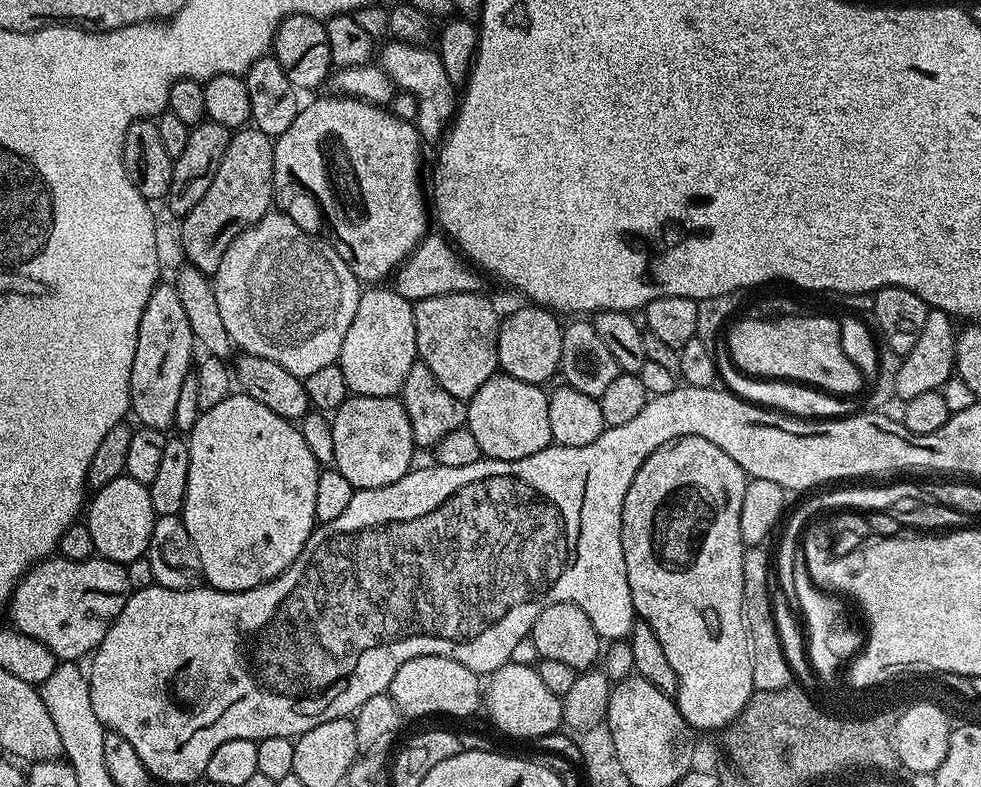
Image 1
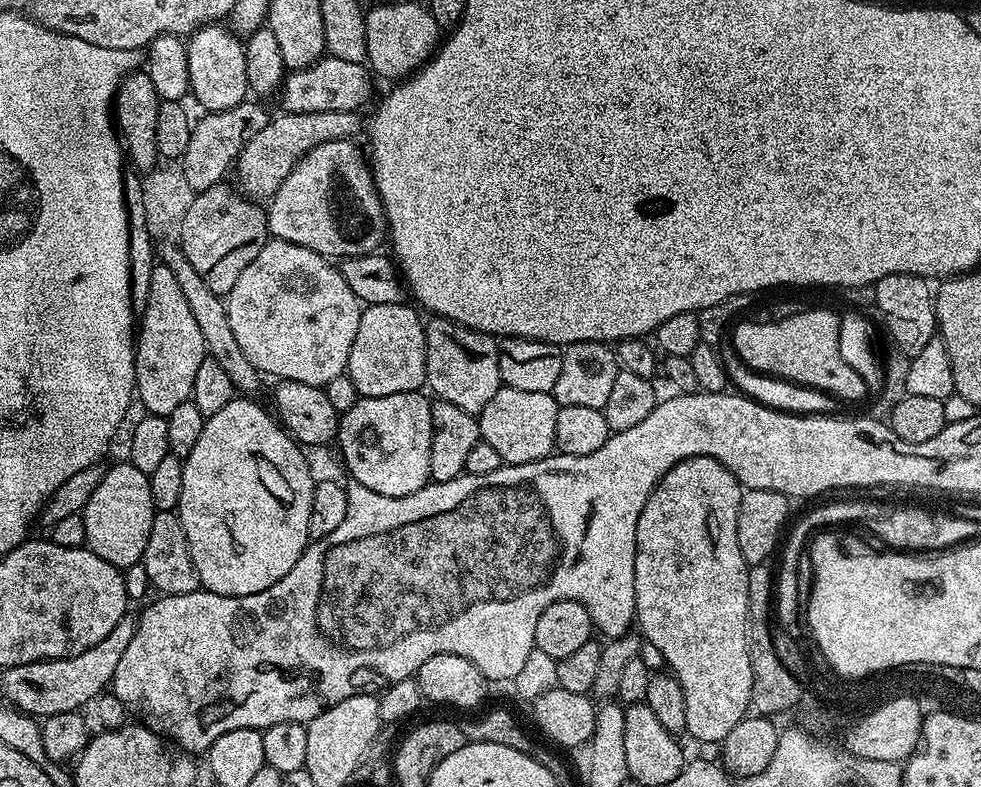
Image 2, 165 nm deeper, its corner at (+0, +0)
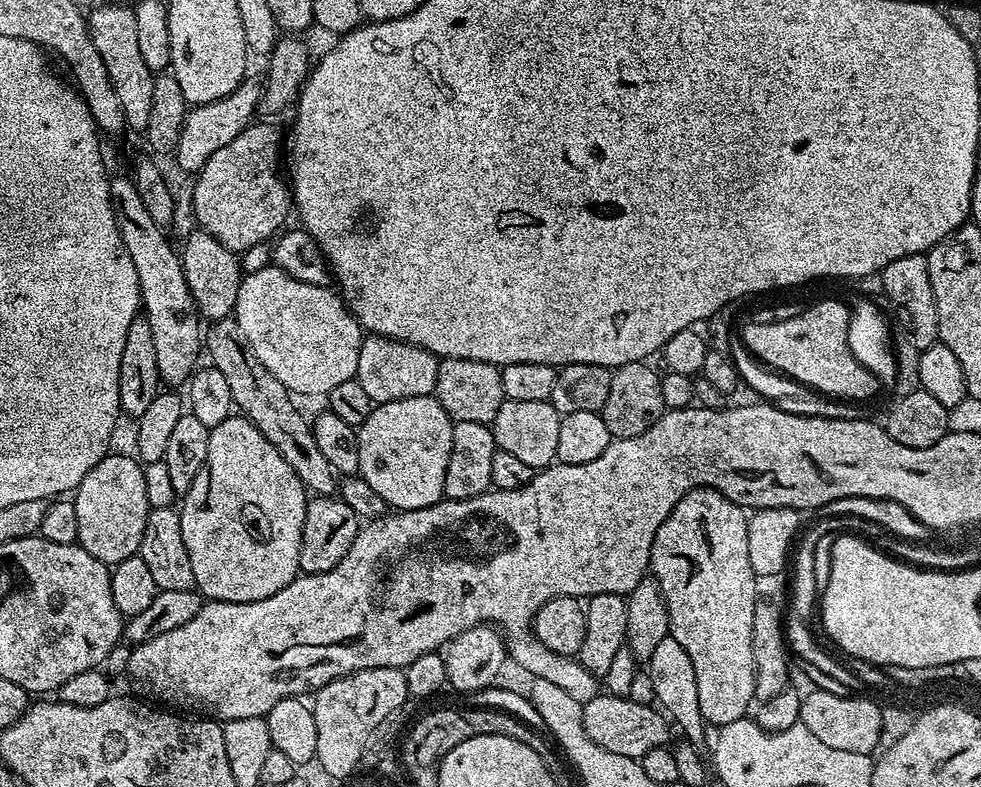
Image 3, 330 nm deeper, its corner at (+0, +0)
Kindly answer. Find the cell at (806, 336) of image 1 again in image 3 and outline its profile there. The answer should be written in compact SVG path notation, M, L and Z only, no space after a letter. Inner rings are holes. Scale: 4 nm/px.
M820 300L817 304L808 304L804 312L796 318L787 319L786 322L775 322L769 325L756 325L751 322L745 323L744 329L739 329L738 336L744 339L744 344L761 360L768 364L769 369L777 368L783 373L790 374L805 382L805 389L814 392L825 392L826 394L838 394L847 396L853 402L868 400L878 391L878 383L874 374L862 366L854 354L851 353L847 341L847 322L849 316L849 305L840 300Z

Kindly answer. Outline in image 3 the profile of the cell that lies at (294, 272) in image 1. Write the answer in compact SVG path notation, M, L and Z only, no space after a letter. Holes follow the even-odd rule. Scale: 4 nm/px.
M269 266L241 279L234 319L258 362L297 397L327 397L334 386L356 375L362 329L331 287L298 282L282 269Z

